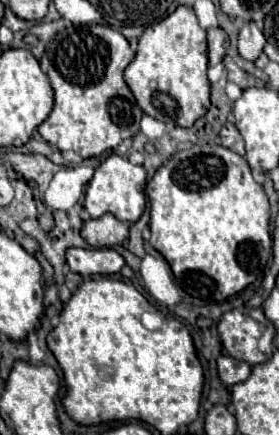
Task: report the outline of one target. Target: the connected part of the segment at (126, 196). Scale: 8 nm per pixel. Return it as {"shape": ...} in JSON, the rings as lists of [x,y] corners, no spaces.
{"shape":[[[111,154],[101,166],[95,168],[95,174],[91,182],[87,184],[87,194],[85,194],[85,210],[91,214],[91,218],[99,218],[105,212],[111,212],[117,220],[133,224],[139,220],[139,216],[145,210],[145,168],[131,164],[125,156]]]}

